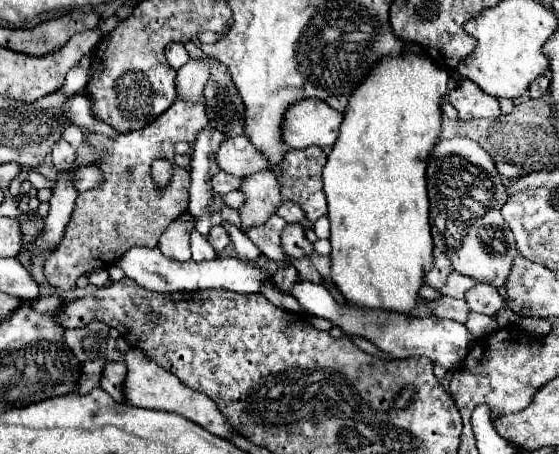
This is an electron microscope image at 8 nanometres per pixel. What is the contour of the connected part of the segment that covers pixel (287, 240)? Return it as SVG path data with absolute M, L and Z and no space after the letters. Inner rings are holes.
M287 225L281 233L281 247L287 253L287 257L291 259L299 259L303 255L311 255L313 253L313 245L307 241L303 227L297 225Z

